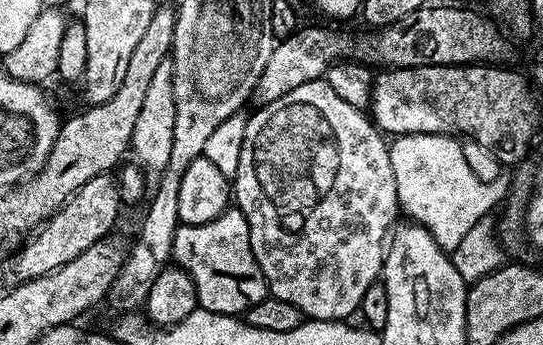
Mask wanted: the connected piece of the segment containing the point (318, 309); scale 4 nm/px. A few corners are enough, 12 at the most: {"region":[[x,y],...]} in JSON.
{"region":[[324,78],[247,115],[234,202],[268,293],[351,319],[401,213]]}

